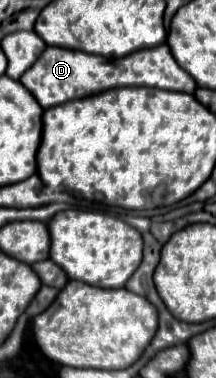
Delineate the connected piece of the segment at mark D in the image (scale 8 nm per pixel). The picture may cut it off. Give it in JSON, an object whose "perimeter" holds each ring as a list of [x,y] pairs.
{"perimeter":[[[167,44],[149,48],[149,50],[137,50],[117,60],[85,54],[79,50],[47,46],[43,54],[37,58],[37,62],[19,78],[19,82],[35,96],[35,100],[45,110],[75,98],[85,98],[85,96],[91,96],[109,88],[121,88],[121,86],[149,86],[149,88],[177,90],[177,92],[189,92],[189,94],[193,94],[193,90],[197,88],[195,80],[175,62]]]}

